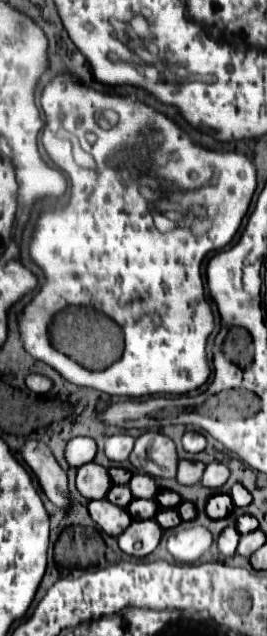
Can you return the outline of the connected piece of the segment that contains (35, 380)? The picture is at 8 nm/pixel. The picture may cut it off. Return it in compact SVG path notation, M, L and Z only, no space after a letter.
M29 374L29 376L25 378L25 384L27 384L27 388L29 388L31 392L35 392L35 394L45 394L45 392L51 390L49 378L45 378L45 376L41 376L41 374Z

